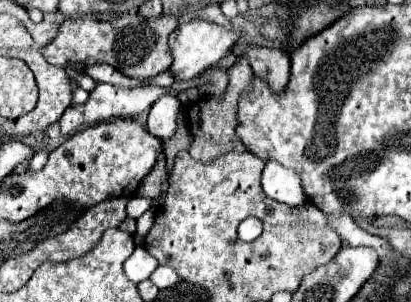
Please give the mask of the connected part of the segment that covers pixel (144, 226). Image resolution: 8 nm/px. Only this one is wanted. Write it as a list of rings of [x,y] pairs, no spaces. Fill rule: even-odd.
[[[147,210],[139,220],[137,220],[137,230],[135,230],[135,238],[145,238],[147,232],[151,230],[151,224],[153,224],[153,218],[155,218],[155,212],[153,210]]]

